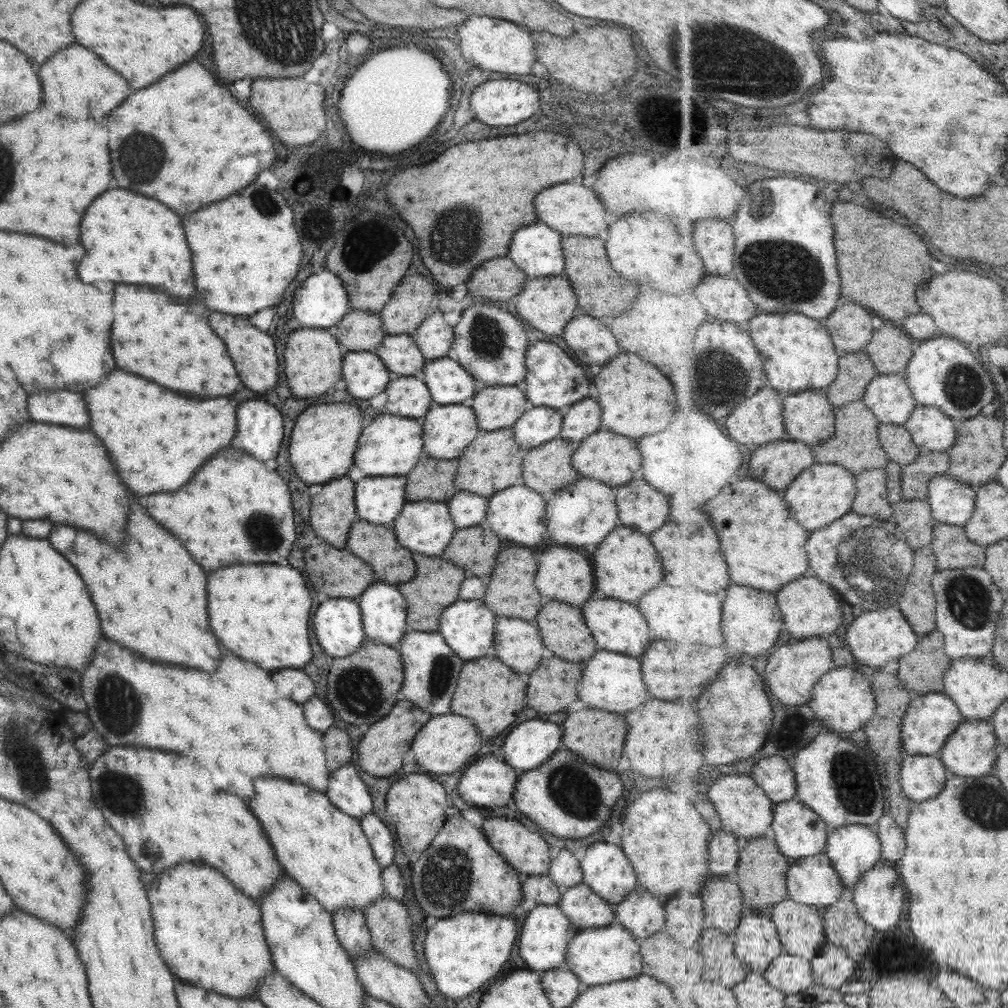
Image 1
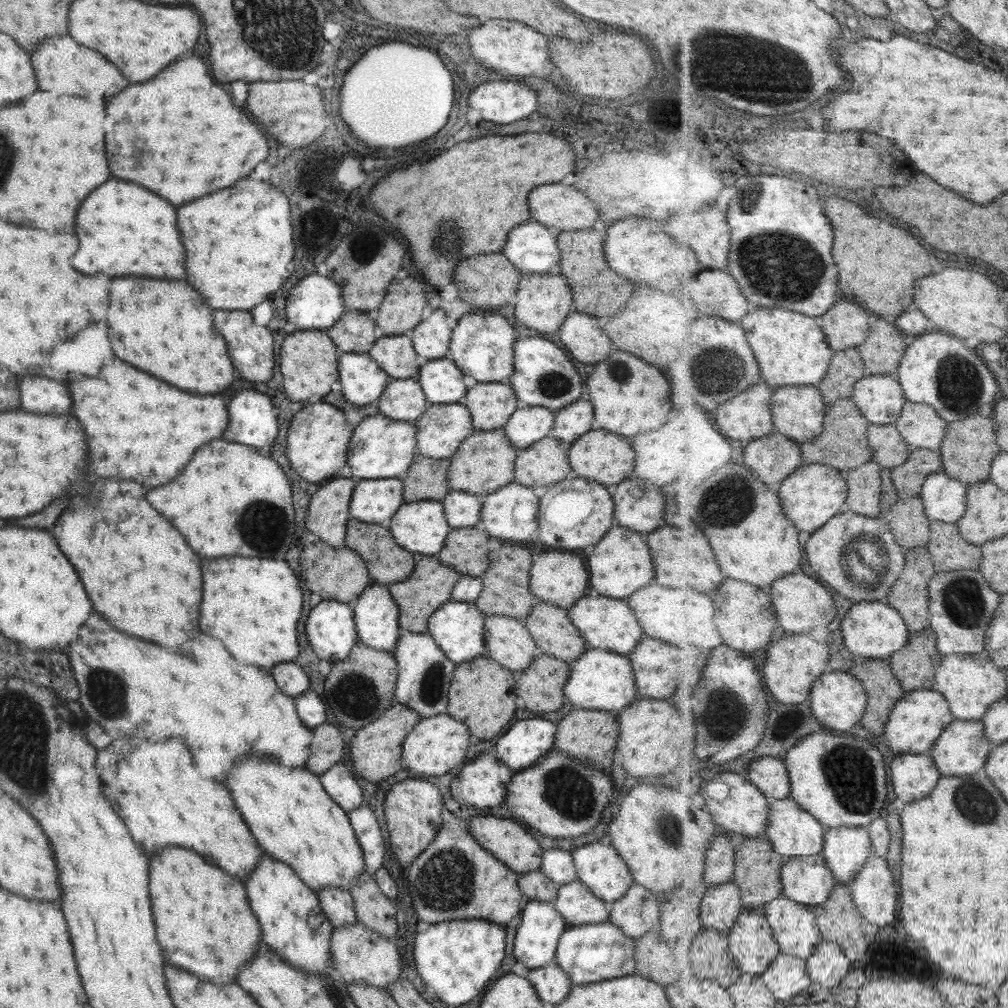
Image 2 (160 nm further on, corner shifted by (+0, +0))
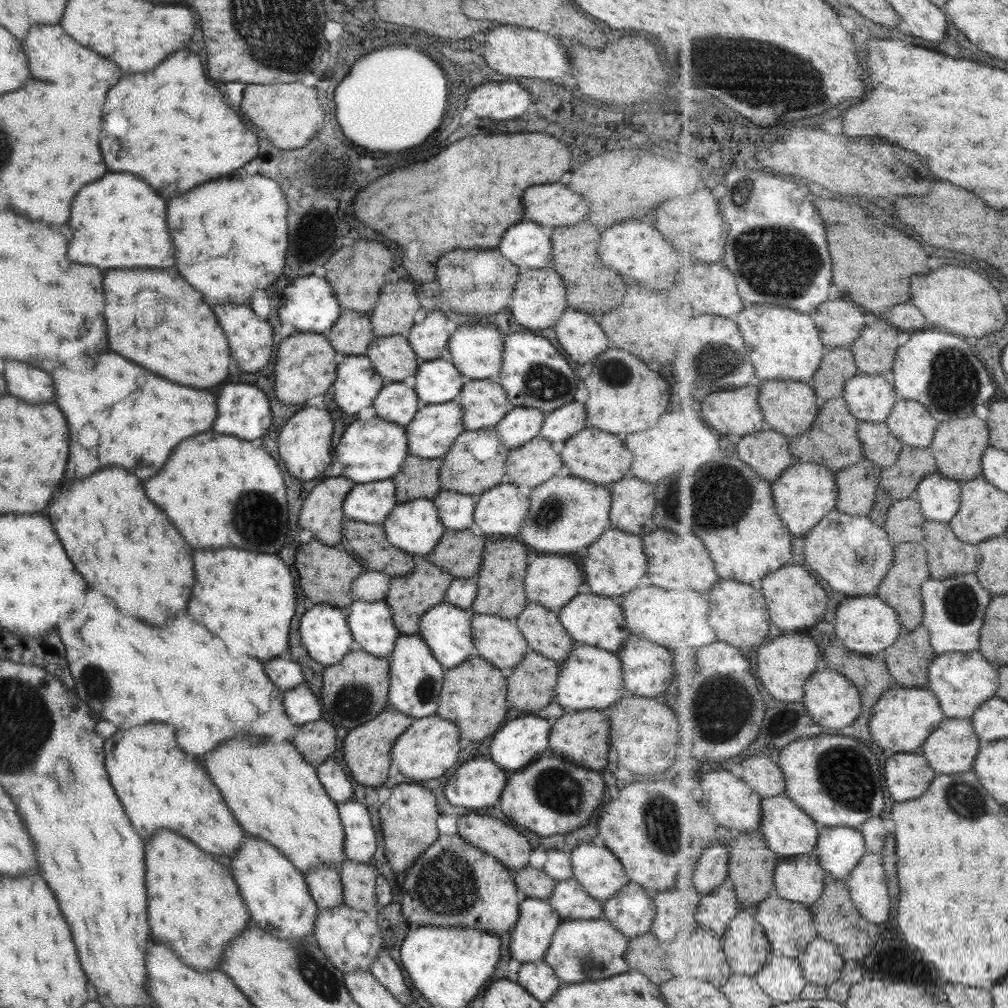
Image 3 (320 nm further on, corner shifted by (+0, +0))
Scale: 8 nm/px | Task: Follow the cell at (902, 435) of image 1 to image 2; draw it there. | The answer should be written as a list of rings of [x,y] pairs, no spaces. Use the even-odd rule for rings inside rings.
[[[871,423],[869,426],[870,447],[874,451],[873,461],[883,468],[894,469],[901,466],[911,454],[913,448],[905,443],[903,435],[895,424],[880,425]]]

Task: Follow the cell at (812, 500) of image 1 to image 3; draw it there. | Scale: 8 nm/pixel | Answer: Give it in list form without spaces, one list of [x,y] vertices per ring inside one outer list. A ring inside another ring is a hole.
[[[795,462],[781,477],[771,482],[778,513],[795,536],[805,537],[823,517],[836,508],[839,489],[835,478],[835,472],[825,465],[817,462]]]

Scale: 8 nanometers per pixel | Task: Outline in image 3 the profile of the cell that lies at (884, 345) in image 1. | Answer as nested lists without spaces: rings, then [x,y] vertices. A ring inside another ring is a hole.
[[[891,323],[885,324],[885,330],[867,330],[849,346],[855,355],[857,367],[861,375],[881,375],[888,371],[893,371],[896,354],[901,344],[899,344],[899,329],[895,330]]]

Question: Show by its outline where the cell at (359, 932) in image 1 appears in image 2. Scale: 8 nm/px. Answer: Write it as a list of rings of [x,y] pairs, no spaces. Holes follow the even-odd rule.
[[[325,887],[317,892],[318,905],[332,928],[357,923],[352,896],[337,887]]]

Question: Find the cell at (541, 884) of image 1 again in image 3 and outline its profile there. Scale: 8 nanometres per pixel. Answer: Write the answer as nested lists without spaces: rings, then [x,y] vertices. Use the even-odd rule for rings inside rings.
[[[529,865],[513,872],[514,883],[521,899],[534,898],[546,900],[553,890],[555,881],[542,869]]]

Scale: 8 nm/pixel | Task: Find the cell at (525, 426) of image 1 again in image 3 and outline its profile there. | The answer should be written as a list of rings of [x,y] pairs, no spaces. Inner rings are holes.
[[[513,407],[503,415],[493,429],[502,445],[513,450],[538,436],[545,415],[535,408]]]

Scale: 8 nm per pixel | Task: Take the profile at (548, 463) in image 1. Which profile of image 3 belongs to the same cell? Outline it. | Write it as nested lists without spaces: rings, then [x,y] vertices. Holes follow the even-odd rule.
[[[535,436],[507,453],[505,481],[528,491],[555,475],[561,466],[558,453],[542,437]]]

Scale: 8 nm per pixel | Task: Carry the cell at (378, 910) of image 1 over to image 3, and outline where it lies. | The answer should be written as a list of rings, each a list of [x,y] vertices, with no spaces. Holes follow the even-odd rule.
[[[345,859],[337,869],[342,886],[342,902],[353,910],[376,916],[379,913],[374,893],[376,876],[372,875],[371,863]]]

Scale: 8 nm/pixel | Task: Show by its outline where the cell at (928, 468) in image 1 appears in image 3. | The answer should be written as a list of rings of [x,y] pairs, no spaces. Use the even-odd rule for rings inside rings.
[[[905,444],[898,461],[892,467],[882,467],[880,487],[897,501],[913,497],[919,483],[938,468],[930,447]]]

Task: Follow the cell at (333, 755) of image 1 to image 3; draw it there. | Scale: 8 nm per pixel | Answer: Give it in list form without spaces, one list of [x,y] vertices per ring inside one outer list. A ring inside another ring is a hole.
[[[323,719],[298,725],[291,743],[316,768],[325,759],[332,758],[331,754],[335,750],[334,726]]]

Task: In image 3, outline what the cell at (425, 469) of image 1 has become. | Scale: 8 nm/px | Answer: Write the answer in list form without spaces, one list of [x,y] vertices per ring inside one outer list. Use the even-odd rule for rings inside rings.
[[[405,455],[397,472],[390,478],[394,484],[395,504],[418,498],[432,500],[440,491],[438,470],[442,457],[423,459]]]

